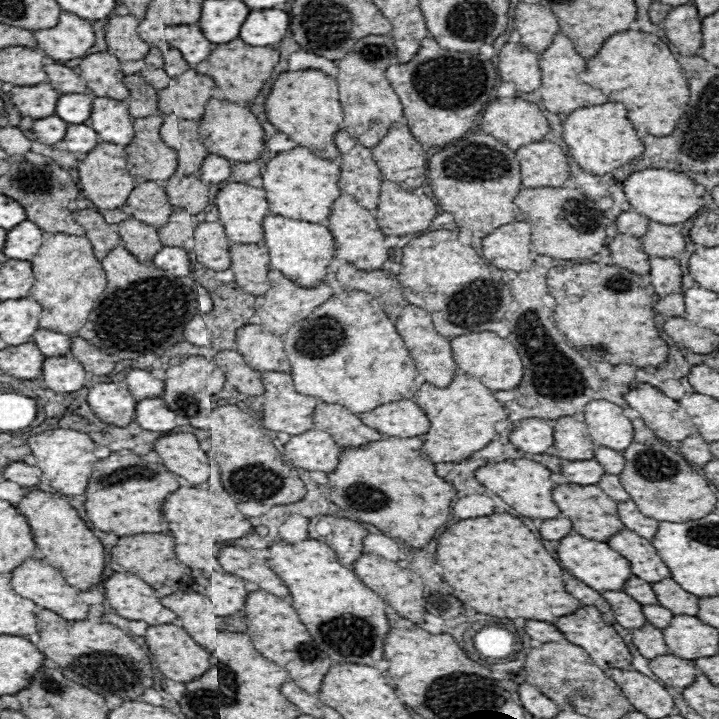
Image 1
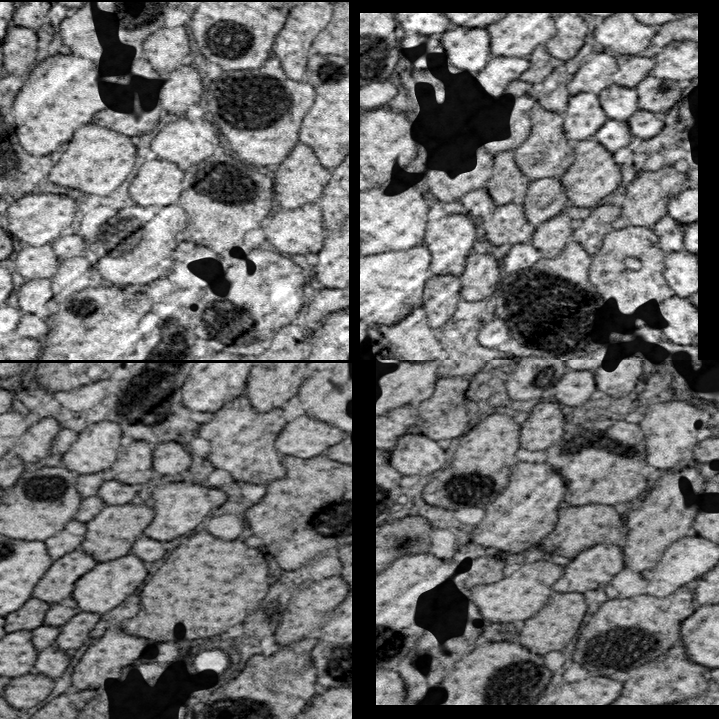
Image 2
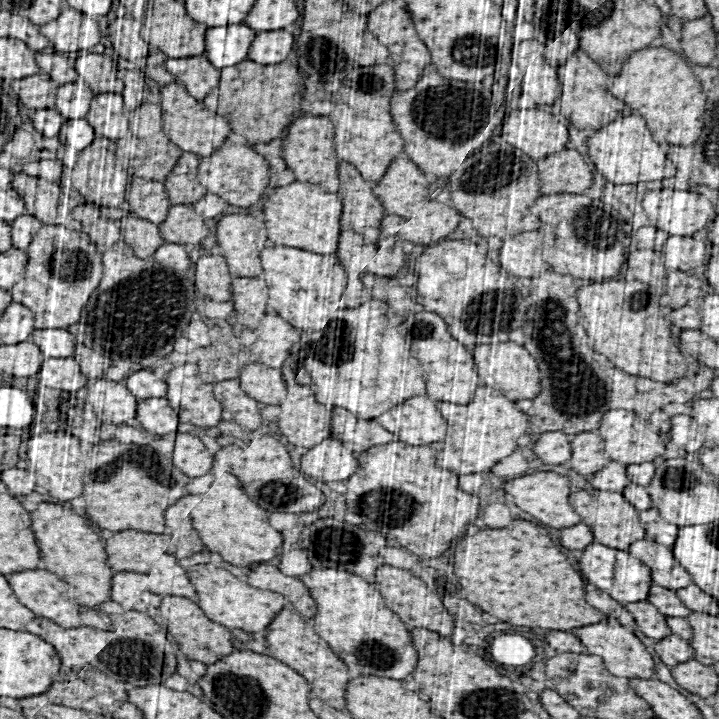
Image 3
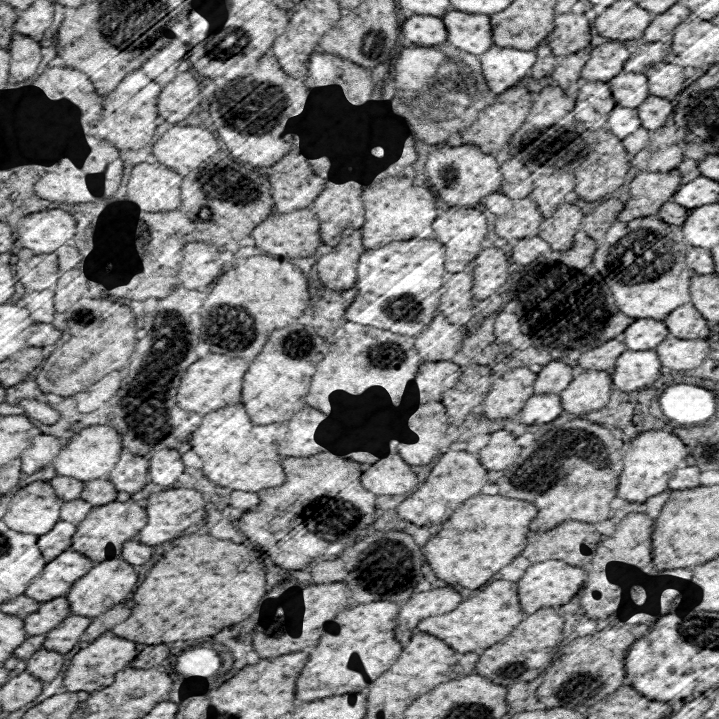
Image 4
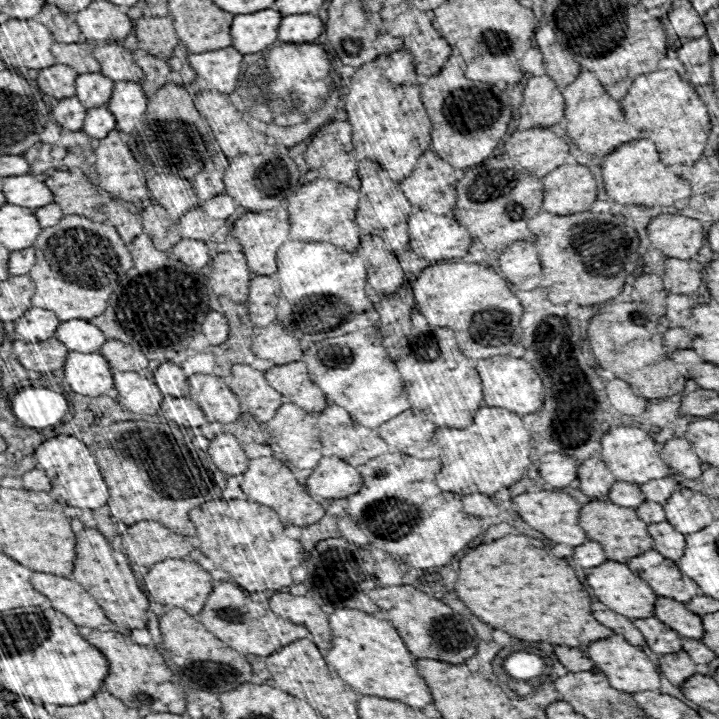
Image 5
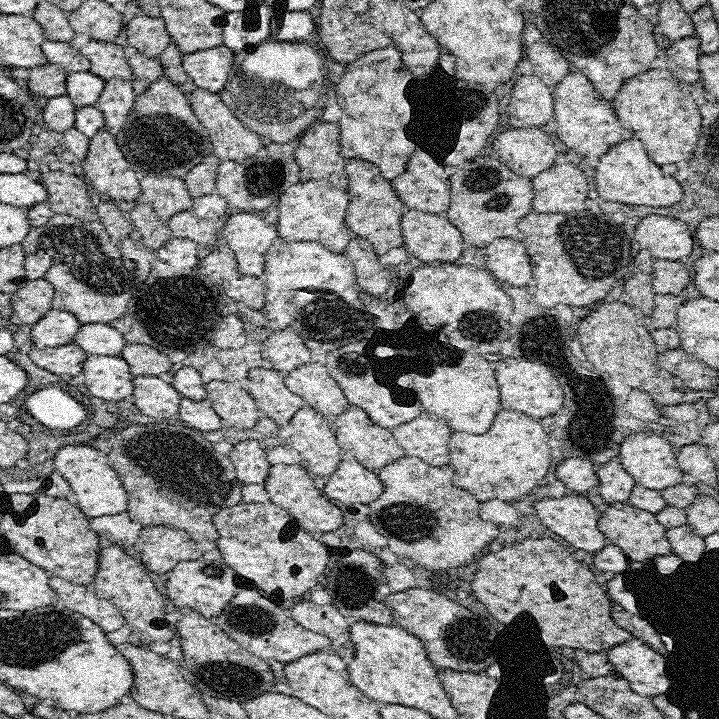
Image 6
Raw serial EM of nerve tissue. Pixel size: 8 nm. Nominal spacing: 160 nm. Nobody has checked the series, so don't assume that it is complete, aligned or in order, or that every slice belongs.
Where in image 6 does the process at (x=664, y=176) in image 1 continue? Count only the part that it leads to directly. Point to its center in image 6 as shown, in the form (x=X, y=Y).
(x=665, y=238)

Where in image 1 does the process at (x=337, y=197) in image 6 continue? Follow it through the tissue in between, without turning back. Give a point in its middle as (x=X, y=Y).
(x=298, y=184)

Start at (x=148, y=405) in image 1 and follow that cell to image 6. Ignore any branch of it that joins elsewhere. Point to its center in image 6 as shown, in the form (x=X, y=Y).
(x=200, y=415)

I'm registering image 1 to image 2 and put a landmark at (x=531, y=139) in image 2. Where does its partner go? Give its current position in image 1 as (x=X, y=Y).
(x=168, y=144)

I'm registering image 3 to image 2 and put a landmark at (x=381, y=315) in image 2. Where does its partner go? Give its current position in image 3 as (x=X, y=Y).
(x=307, y=314)

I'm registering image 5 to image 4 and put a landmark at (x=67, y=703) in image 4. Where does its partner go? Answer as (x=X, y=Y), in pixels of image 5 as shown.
(x=651, y=703)

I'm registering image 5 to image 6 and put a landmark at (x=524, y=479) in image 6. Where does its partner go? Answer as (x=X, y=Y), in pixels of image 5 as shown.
(x=510, y=477)

